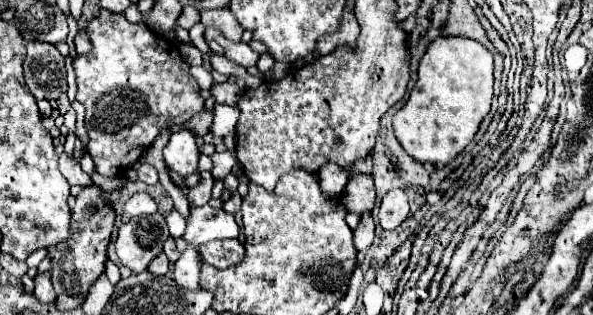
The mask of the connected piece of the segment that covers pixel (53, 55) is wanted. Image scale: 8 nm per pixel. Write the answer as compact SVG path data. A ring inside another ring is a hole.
M32 41L24 59L24 81L36 99L58 99L66 93L64 57L50 43Z

